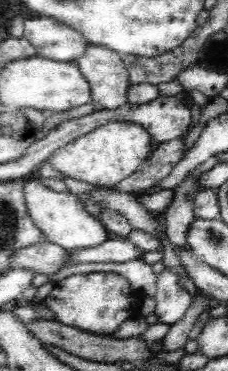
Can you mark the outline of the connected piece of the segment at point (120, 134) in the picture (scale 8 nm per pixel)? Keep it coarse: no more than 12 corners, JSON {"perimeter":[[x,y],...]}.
{"perimeter":[[113,121],[48,161],[64,176],[113,189],[148,159],[141,125]]}

